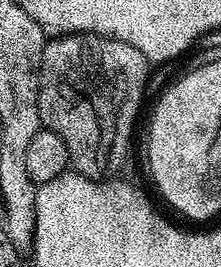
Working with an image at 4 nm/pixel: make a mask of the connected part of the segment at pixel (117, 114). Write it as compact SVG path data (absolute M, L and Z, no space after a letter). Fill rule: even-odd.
M66 35L50 47L50 71L56 74L54 129L66 141L79 174L108 181L124 167L132 126L148 87L150 61L134 45L105 35Z

